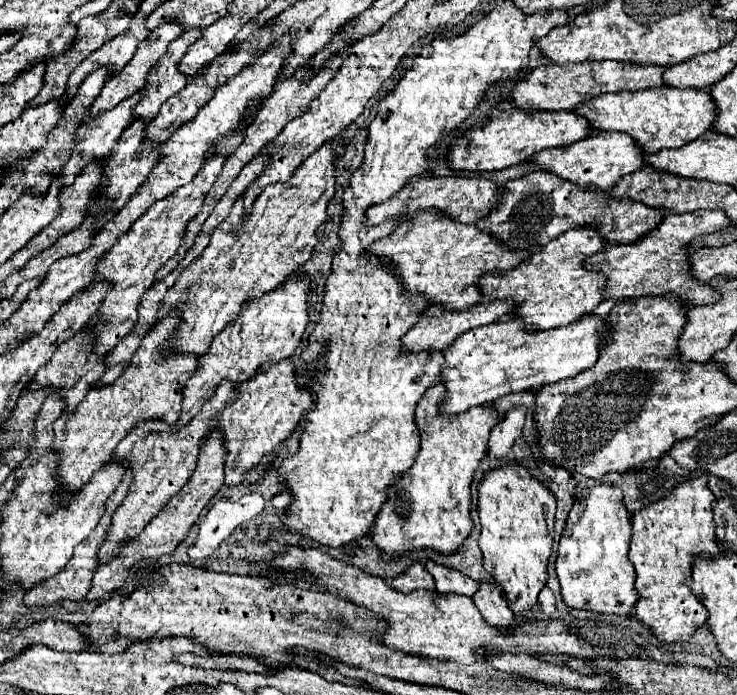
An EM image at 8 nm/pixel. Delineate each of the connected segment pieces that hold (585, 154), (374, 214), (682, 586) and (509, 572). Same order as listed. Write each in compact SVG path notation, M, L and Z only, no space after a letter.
M596 132L594 136L588 136L576 144L542 150L532 160L540 168L554 172L560 178L570 180L578 186L594 184L600 190L610 190L624 174L636 172L644 166L642 156L644 156L642 150L634 144L634 140L630 140L630 136L622 136L622 132Z
M422 174L416 176L414 180L410 180L398 194L394 194L392 198L374 204L368 212L366 212L366 224L380 224L386 218L398 216L398 214L416 214L418 210L426 210L426 208L436 208L436 210L444 210L450 216L458 218L460 222L468 222L468 224L476 224L478 220L486 218L490 214L490 210L494 210L500 202L500 194L502 190L496 186L496 182L486 180L486 178L474 178L474 176L432 176L432 174Z
M700 474L694 478L688 478L686 482L678 482L664 498L650 502L642 510L638 510L632 516L632 540L630 540L630 562L636 570L636 592L638 592L638 604L634 604L634 614L638 620L642 620L646 626L652 628L652 632L658 636L658 640L664 642L684 642L694 634L698 626L706 622L706 608L702 608L702 602L698 596L694 596L690 588L692 580L692 560L696 554L716 554L716 536L714 536L714 520L712 520L712 502L714 494L708 488L708 476Z
M518 460L488 470L478 484L478 516L482 534L478 538L484 568L496 578L514 614L526 614L536 604L548 574L548 558L554 542L556 498L552 490L532 478Z

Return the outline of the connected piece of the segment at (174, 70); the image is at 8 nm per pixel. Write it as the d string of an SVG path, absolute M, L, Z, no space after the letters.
M190 28L190 32L184 32L168 46L168 52L150 70L146 96L134 108L136 118L152 120L158 114L160 106L186 86L186 76L180 72L178 62L186 54L186 48L198 40L198 36L202 36L202 28Z

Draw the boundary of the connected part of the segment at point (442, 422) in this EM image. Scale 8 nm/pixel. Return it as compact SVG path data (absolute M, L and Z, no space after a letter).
M436 382L418 402L416 424L422 436L420 452L412 468L402 472L388 488L388 500L374 520L372 540L384 552L382 556L386 560L418 548L452 554L472 530L470 482L488 450L488 436L500 422L500 414L490 404L482 404L454 416L442 416L442 396L446 396L446 388Z

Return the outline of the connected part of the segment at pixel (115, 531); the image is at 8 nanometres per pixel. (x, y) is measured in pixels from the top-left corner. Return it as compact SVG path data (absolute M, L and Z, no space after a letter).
M222 380L214 396L206 400L202 410L190 420L190 424L178 426L178 424L166 424L164 420L142 420L116 446L112 456L124 460L126 466L134 468L134 482L130 486L128 498L116 508L112 516L112 528L108 530L108 538L98 552L100 562L110 562L114 556L118 556L118 550L126 542L126 538L138 536L142 528L166 506L166 502L190 480L198 462L204 436L208 436L208 432L214 428L218 412L222 412L222 408L226 408L226 404L230 404L230 400L234 400L236 396L238 396L238 386L236 384L230 386L230 380Z

